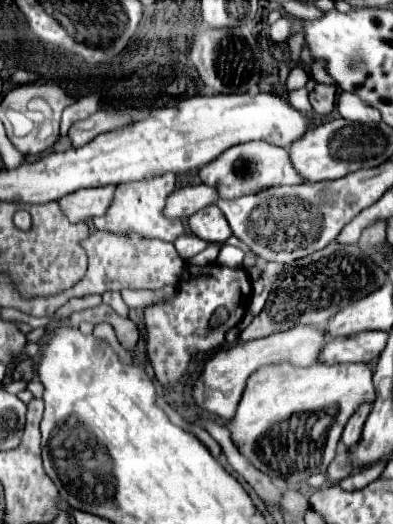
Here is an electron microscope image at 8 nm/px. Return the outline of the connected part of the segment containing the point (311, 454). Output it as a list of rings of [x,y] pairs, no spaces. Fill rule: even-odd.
[[[291,363],[267,365],[251,375],[243,391],[243,399],[237,407],[235,419],[227,423],[239,451],[271,479],[283,479],[287,483],[301,483],[313,473],[325,473],[335,455],[335,447],[349,417],[363,405],[375,401],[371,383],[371,367],[365,363],[315,363],[311,367],[295,367]]]

